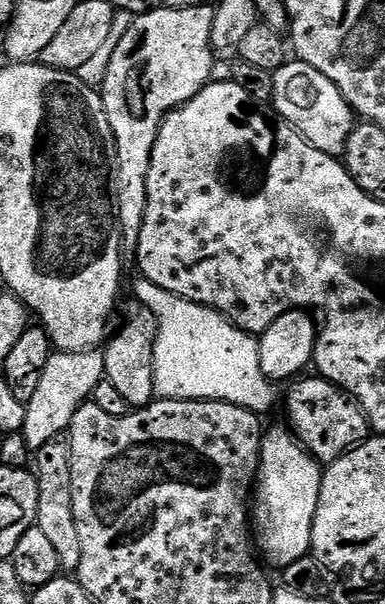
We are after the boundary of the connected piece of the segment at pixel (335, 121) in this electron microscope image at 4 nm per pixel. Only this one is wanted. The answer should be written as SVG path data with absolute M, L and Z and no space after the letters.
M287 61L280 70L273 72L274 98L272 107L299 135L303 135L320 153L342 157L346 154L346 142L356 126L356 116L348 101L312 65L301 61Z

